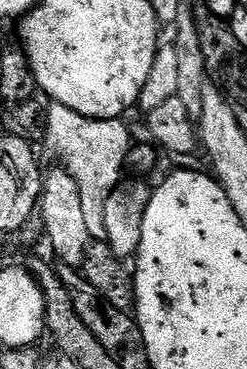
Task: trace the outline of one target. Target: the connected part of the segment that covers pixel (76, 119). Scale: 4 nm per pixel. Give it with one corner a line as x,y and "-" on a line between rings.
55,102
48,104
45,112
45,130
48,142
53,142
57,150
60,166
71,173
75,185
79,187
79,201
83,203
83,217
87,221
87,233
90,240
101,241
105,238
103,229
103,205
107,205
107,197
111,189
115,189
121,182
125,171
125,161
128,151
133,146
133,139
121,119
93,119
79,113
75,109
67,109
67,105
59,105

